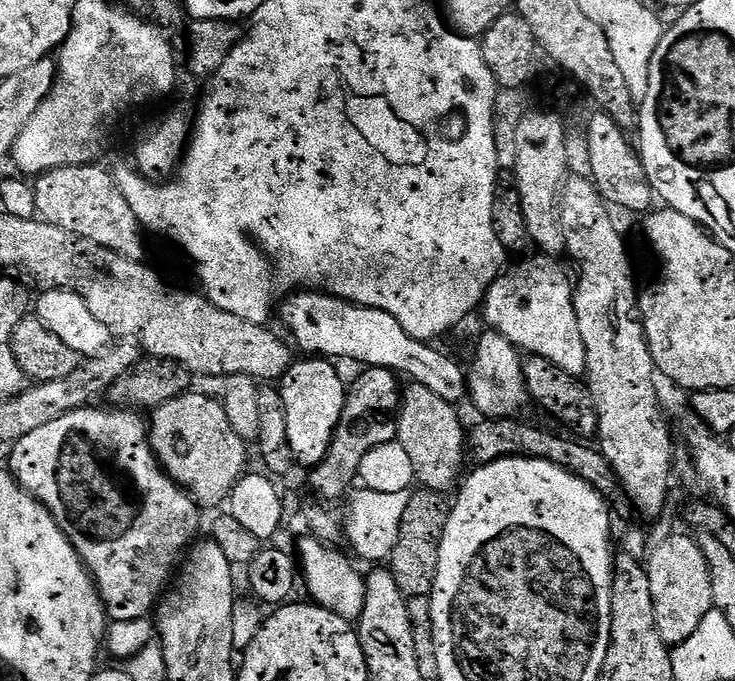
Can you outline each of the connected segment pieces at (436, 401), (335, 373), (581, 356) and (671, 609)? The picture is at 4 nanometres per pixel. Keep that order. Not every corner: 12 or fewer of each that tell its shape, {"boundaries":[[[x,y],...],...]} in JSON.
{"boundaries":[[[409,383],[396,440],[415,483],[447,493],[466,464],[456,404]],[[300,358],[278,381],[292,459],[321,464],[346,380],[328,358]],[[530,262],[484,293],[487,327],[585,373],[574,286]],[[691,535],[646,560],[656,629],[683,644],[713,607],[712,569]]]}

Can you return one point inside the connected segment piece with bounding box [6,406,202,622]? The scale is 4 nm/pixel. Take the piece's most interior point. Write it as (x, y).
(94, 470)

